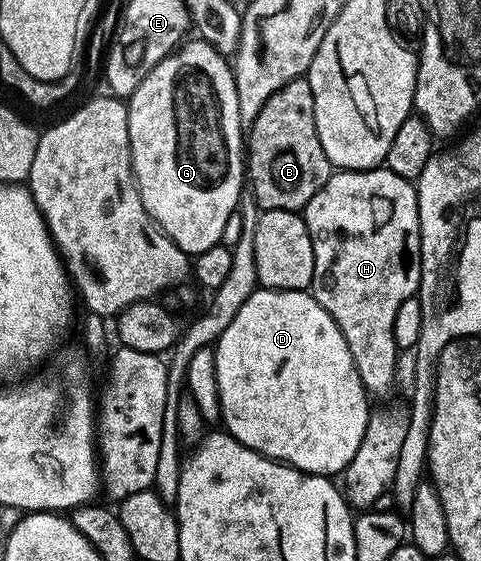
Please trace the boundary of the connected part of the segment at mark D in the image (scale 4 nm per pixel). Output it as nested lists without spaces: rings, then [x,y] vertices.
[[[255,289],[245,300],[245,304],[241,305],[240,311],[230,321],[229,326],[221,332],[213,349],[217,368],[217,388],[219,389],[219,416],[222,429],[226,433],[233,435],[241,444],[245,444],[245,448],[263,454],[267,458],[273,458],[277,462],[285,462],[294,470],[304,470],[307,474],[324,476],[336,476],[335,474],[339,476],[344,473],[365,436],[369,415],[369,407],[367,408],[369,395],[353,364],[353,356],[349,352],[349,344],[345,344],[345,336],[341,332],[341,328],[337,328],[333,316],[329,316],[329,312],[325,312],[325,308],[321,308],[321,304],[317,304],[314,294],[307,290]]]

